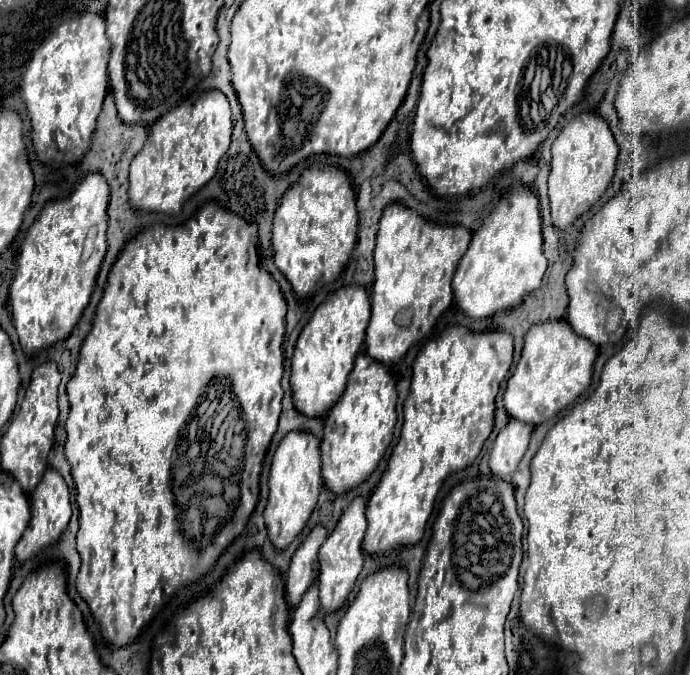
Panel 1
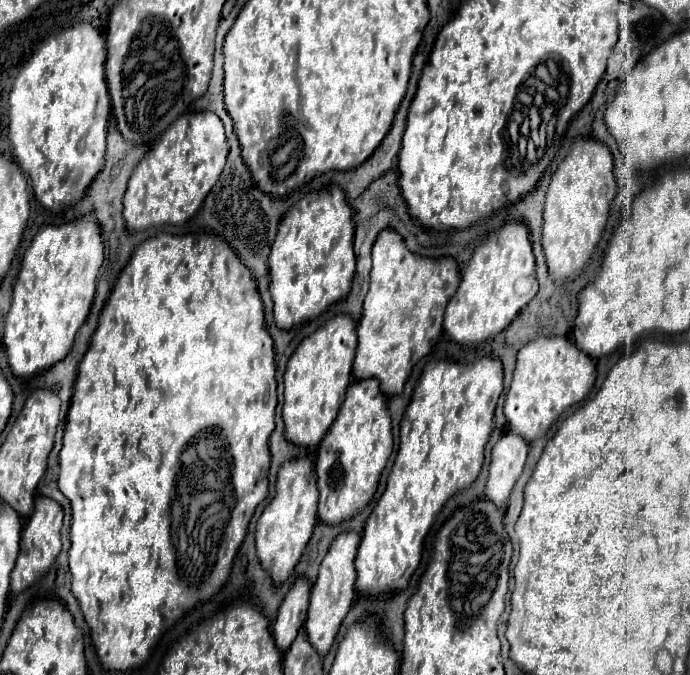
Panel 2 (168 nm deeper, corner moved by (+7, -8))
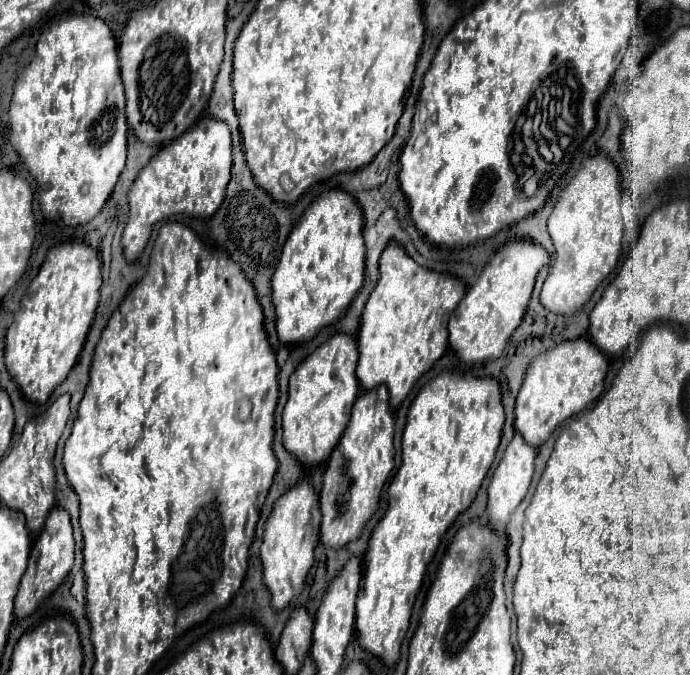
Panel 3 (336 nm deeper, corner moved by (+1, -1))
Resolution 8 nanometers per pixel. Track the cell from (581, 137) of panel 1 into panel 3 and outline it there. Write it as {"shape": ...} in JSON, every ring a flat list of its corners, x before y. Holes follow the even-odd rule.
{"shape":[[596,153,582,161,576,175,562,189,558,203,548,219,556,259,542,287,540,301,556,313,578,311,598,287,598,283,616,267,622,251,622,217,620,217,620,171,606,153]]}

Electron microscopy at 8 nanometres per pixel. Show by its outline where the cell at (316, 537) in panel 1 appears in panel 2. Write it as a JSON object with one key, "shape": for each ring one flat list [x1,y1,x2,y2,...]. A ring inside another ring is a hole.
{"shape":[[298,578,292,590,286,594,278,610,276,624,272,628,272,634,280,652,286,652,292,646,292,640,304,628,308,598,310,598,310,584,304,578]]}

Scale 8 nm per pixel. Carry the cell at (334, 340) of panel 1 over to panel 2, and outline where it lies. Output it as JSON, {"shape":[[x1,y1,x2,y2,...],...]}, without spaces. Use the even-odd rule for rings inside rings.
{"shape":[[340,314,320,326,312,336,304,338,292,358,288,360,284,374,284,436,288,442,318,448,324,440,324,432,332,426,344,392,352,382,352,364,356,352,356,322]]}

